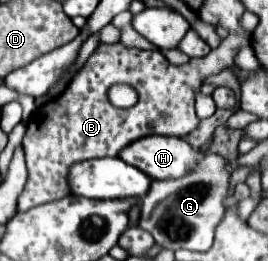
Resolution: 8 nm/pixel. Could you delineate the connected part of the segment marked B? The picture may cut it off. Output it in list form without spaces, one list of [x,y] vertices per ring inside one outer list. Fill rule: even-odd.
[[[228,35],[218,49],[210,51],[206,57],[192,59],[182,67],[172,65],[158,49],[126,49],[120,43],[100,45],[72,83],[58,97],[38,107],[30,117],[22,141],[28,181],[18,197],[16,213],[68,197],[72,193],[68,171],[74,163],[98,157],[118,157],[124,147],[148,135],[186,137],[192,133],[200,123],[194,111],[196,89],[208,75],[230,67],[236,51],[246,43],[250,43],[250,39],[242,35]],[[116,83],[128,83],[138,91],[140,99],[132,109],[118,109],[110,105],[106,93]]]

